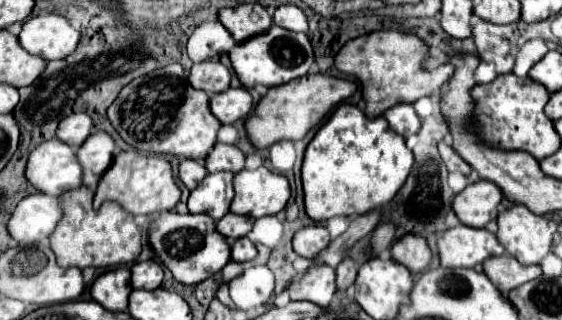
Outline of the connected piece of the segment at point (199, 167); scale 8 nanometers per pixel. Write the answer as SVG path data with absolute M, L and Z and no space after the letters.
M181 159L181 163L179 163L179 179L185 183L185 187L189 191L193 191L203 181L205 175L207 175L207 169L205 169L203 161Z

